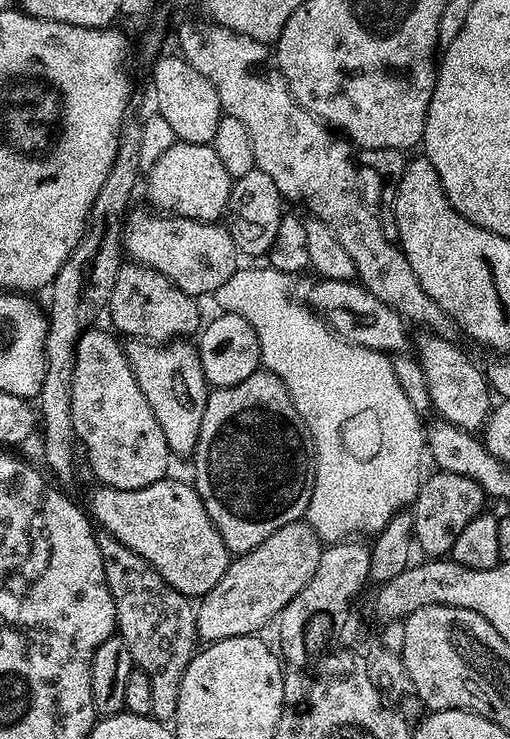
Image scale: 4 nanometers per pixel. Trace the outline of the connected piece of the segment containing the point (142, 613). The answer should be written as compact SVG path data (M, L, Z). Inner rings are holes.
M100 534L96 541L106 570L106 586L110 586L110 598L114 598L116 632L126 642L133 665L150 678L151 717L161 722L175 721L182 674L186 674L186 666L198 651L193 601L174 590L146 558L134 554L130 546L122 546L118 538Z

